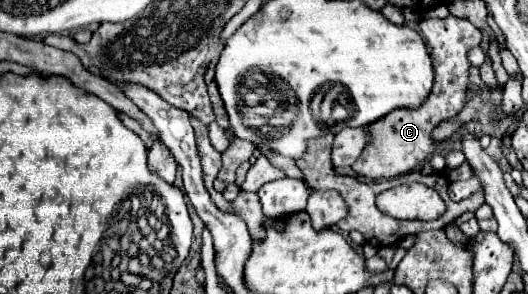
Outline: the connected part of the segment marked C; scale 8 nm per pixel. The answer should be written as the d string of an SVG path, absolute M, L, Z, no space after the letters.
M446 17L446 19L422 19L420 33L430 49L430 57L434 63L434 87L418 109L394 109L392 113L384 115L382 119L368 125L370 139L362 151L362 155L354 161L352 169L358 175L372 177L372 179L390 179L412 171L418 163L422 163L428 155L432 155L440 141L432 139L432 131L446 119L456 117L466 103L468 91L468 73L470 61L468 51L482 41L482 33L468 21L460 17Z

